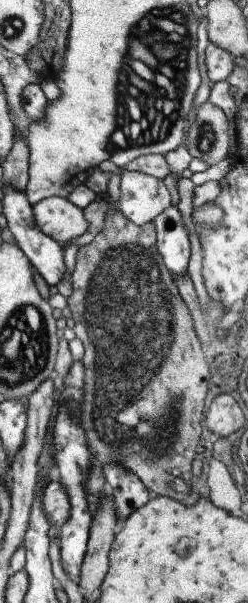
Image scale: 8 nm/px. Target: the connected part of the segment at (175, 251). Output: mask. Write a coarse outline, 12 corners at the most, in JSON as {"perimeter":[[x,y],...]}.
{"perimeter":[[176,207],[153,219],[155,250],[172,278],[187,274],[189,241]]}

